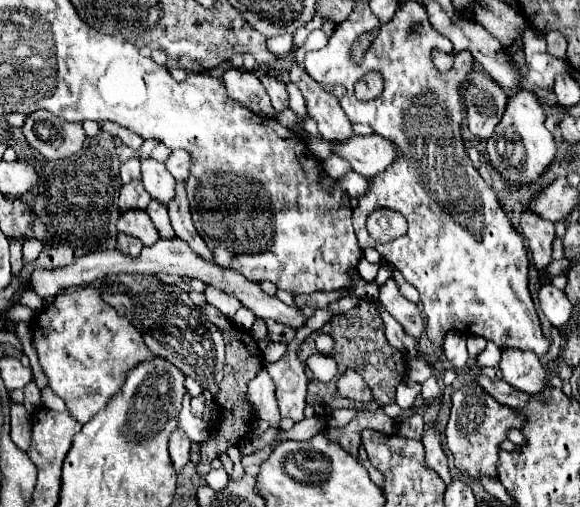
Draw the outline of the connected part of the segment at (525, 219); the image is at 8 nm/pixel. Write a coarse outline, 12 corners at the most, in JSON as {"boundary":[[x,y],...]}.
{"boundary":[[526,210],[520,228],[538,270],[552,260],[554,224]]}

